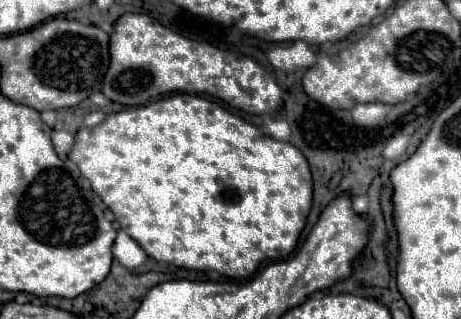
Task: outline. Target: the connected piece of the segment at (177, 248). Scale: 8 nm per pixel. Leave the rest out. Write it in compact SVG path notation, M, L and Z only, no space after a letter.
M194 94L164 96L164 98L144 104L144 106L108 114L106 120L94 128L80 128L74 138L72 150L68 152L68 158L78 166L80 174L90 180L92 190L112 210L120 228L130 238L134 238L150 258L154 258L158 262L174 264L178 268L188 268L188 270L200 270L200 272L216 270L228 278L246 278L248 274L254 274L264 260L286 258L294 250L298 236L306 224L310 206L312 206L310 168L308 168L304 154L296 146L292 146L290 142L280 142L280 140L266 136L264 132L260 132L254 124L246 122L244 118L234 116L232 112L222 110L222 106L218 106L216 102L210 102L210 100Z

